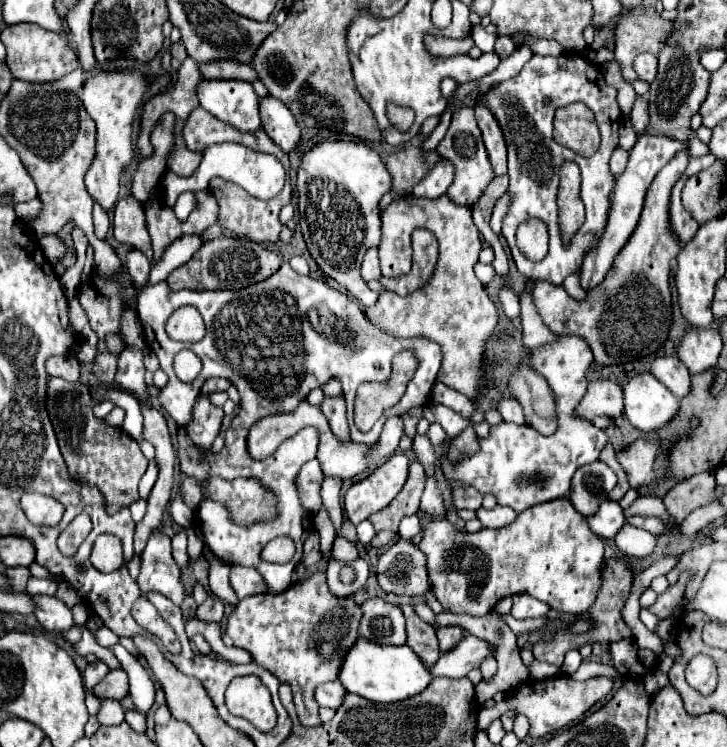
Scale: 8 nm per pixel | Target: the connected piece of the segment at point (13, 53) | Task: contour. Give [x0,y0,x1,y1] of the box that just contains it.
[1,24,79,84]

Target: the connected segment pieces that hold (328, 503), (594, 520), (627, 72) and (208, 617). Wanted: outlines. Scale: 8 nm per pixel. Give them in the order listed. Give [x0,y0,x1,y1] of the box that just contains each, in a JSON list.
[[321,478,343,516],[587,500,625,538],[615,12,671,82],[197,594,223,622]]

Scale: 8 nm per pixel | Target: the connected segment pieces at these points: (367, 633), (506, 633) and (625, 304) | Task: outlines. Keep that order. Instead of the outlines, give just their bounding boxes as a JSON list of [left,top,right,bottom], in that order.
[[359,598,407,646],[437,612,529,704],[533,152,689,366]]

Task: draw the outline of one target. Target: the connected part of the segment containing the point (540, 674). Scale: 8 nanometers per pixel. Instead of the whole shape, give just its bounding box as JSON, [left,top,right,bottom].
[531,660,561,680]

